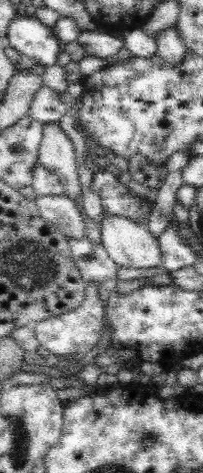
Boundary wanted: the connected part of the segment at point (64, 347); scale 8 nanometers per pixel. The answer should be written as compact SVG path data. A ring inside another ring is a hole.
M88 284L86 288L86 300L76 306L76 310L70 310L66 314L48 318L48 320L40 320L38 324L34 324L32 328L36 330L36 338L40 340L40 346L44 346L46 350L50 350L56 356L66 356L66 354L88 354L104 336L104 302L98 300L98 284Z

